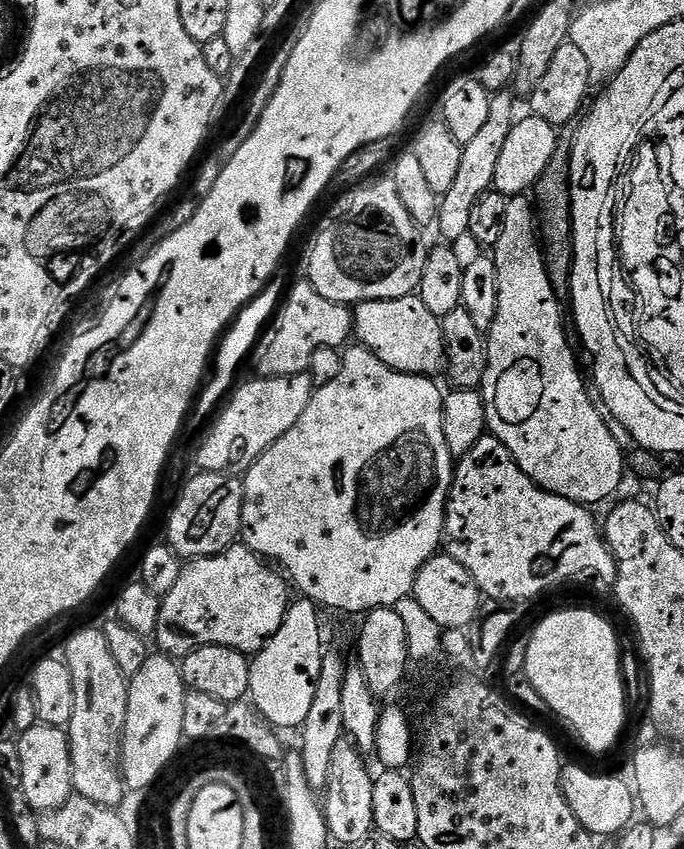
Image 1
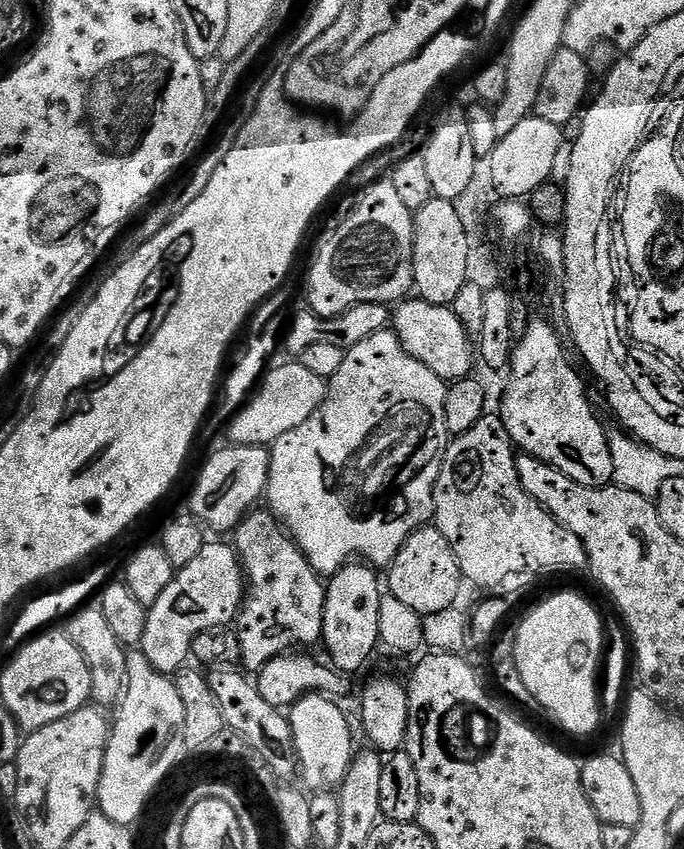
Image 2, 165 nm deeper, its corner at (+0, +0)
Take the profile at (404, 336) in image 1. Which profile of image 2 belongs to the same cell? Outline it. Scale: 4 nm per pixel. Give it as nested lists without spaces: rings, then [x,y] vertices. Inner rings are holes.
[[[408,298],[397,308],[400,309],[397,312],[395,309],[394,312],[396,336],[407,352],[426,366],[426,370],[434,370],[434,374],[438,374],[438,378],[445,382],[467,380],[473,375],[474,340],[464,329],[462,322],[458,322],[451,307],[431,304],[419,298]]]

